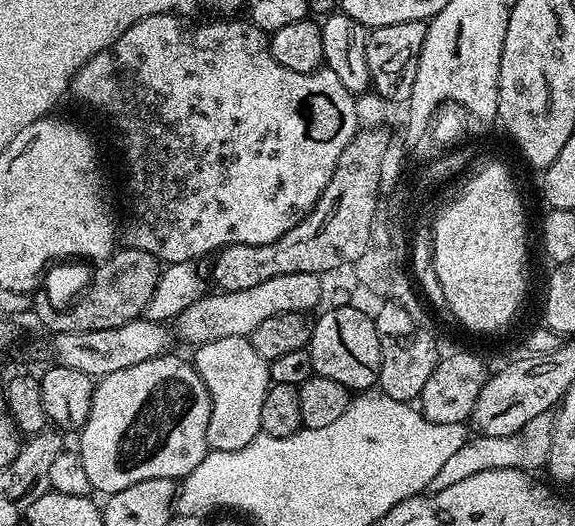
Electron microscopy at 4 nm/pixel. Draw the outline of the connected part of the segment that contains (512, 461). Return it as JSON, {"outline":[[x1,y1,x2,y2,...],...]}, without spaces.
{"outline":[[548,414,535,417,531,421,527,421,527,425,518,431,515,435,507,437,487,437,486,435,477,435,476,437,466,438,463,444,452,457,447,457,447,461,443,461,443,465,439,469,439,473,435,473,435,477,431,477,431,485,428,490,430,492,442,491,451,485,457,484,458,481,464,481,466,477,475,477,475,473,483,473,487,469,507,469,508,467,520,467,522,469,534,469,533,467,544,468,549,461,549,449,551,447,551,433,553,432,553,419]]}

